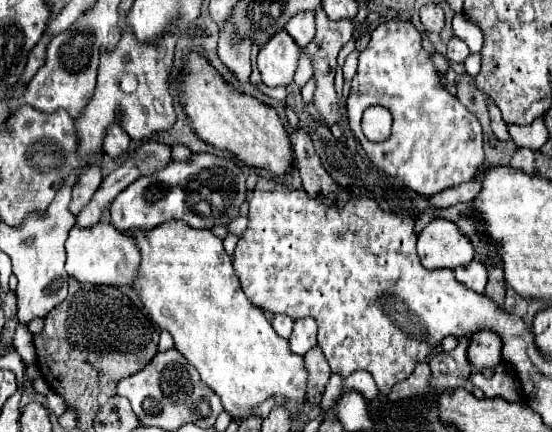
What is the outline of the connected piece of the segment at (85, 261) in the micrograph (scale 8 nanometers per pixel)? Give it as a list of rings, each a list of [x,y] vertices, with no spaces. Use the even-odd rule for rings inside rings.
[[[100,222],[92,228],[72,228],[68,242],[68,266],[66,272],[74,276],[78,282],[94,285],[126,286],[132,288],[138,278],[138,244],[132,236],[118,232],[110,222]]]

